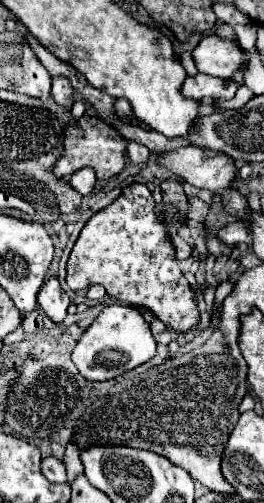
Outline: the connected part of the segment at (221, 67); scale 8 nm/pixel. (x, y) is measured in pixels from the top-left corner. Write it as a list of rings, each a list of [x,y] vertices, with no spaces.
[[[217,35],[203,37],[191,55],[201,73],[223,79],[229,79],[239,69],[243,59],[235,43],[217,39]]]

